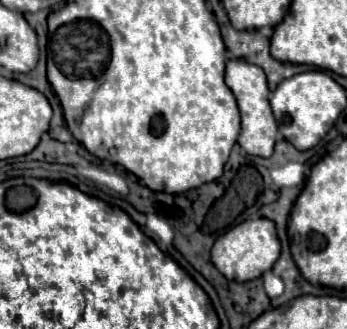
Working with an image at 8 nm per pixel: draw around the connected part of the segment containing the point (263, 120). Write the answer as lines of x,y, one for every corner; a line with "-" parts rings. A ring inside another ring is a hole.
230,59
226,63
226,85
232,89
238,109
242,115
242,131
238,137
240,147
248,155
260,155
260,157
270,157
274,151
276,135
278,135
278,125
272,115
270,107
270,89
264,71
260,67
252,67
252,63
244,63
244,59

